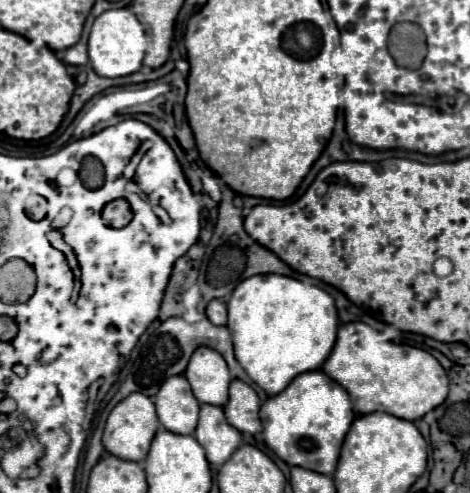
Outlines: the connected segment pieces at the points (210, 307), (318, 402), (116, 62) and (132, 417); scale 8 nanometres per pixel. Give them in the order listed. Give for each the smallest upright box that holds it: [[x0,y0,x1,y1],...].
[[207,300,227,326],[259,370,355,476],[89,8,147,78],[103,392,159,462]]

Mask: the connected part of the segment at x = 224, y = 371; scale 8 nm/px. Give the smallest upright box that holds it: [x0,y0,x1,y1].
[185,348,231,406]

